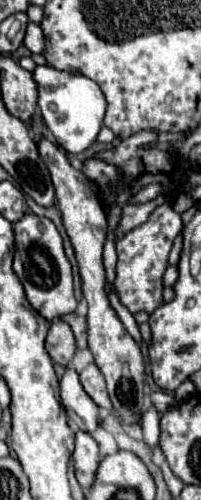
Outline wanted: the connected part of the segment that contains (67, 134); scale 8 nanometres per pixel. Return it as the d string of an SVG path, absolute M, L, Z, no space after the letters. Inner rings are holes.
M37 65L31 75L33 75L33 81L37 83L37 91L39 91L37 105L41 109L45 125L55 135L55 141L67 153L85 151L95 141L95 137L103 125L103 115L105 115L105 107L107 107L99 85L85 75L57 71L55 67L49 67L49 65Z

